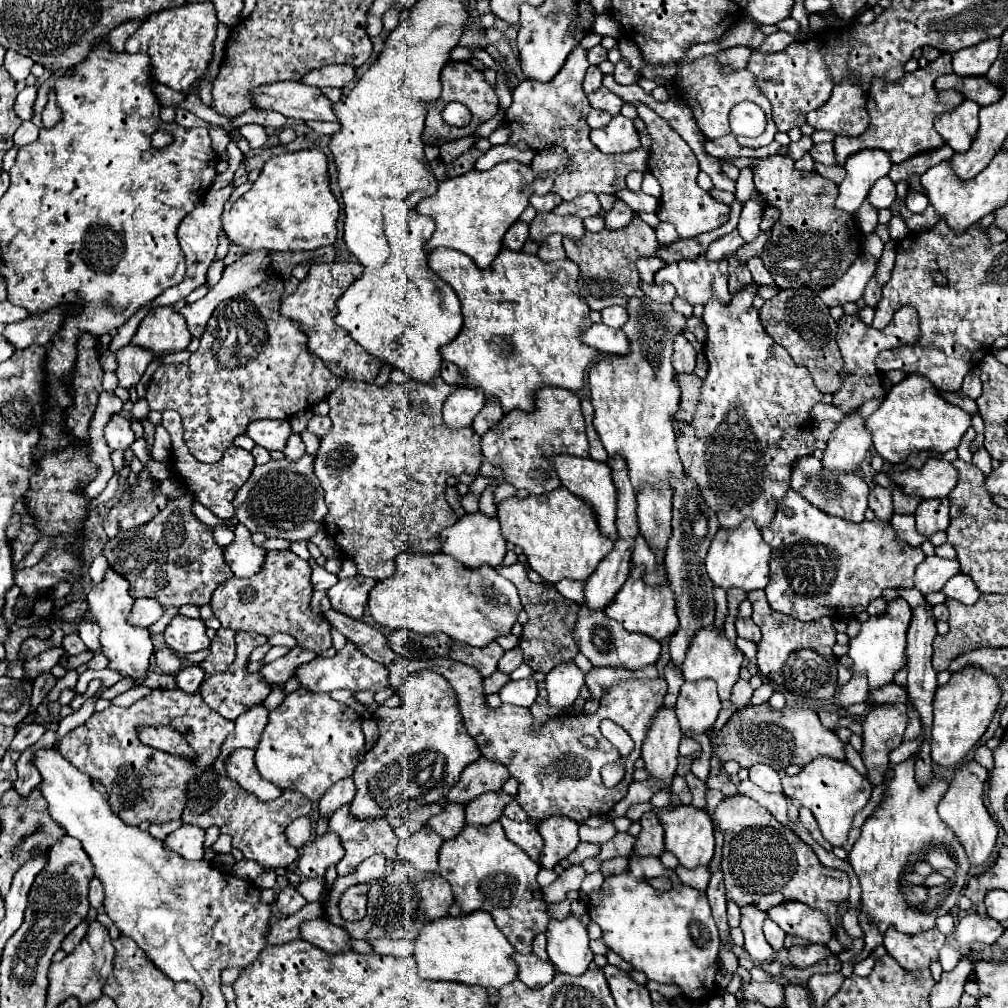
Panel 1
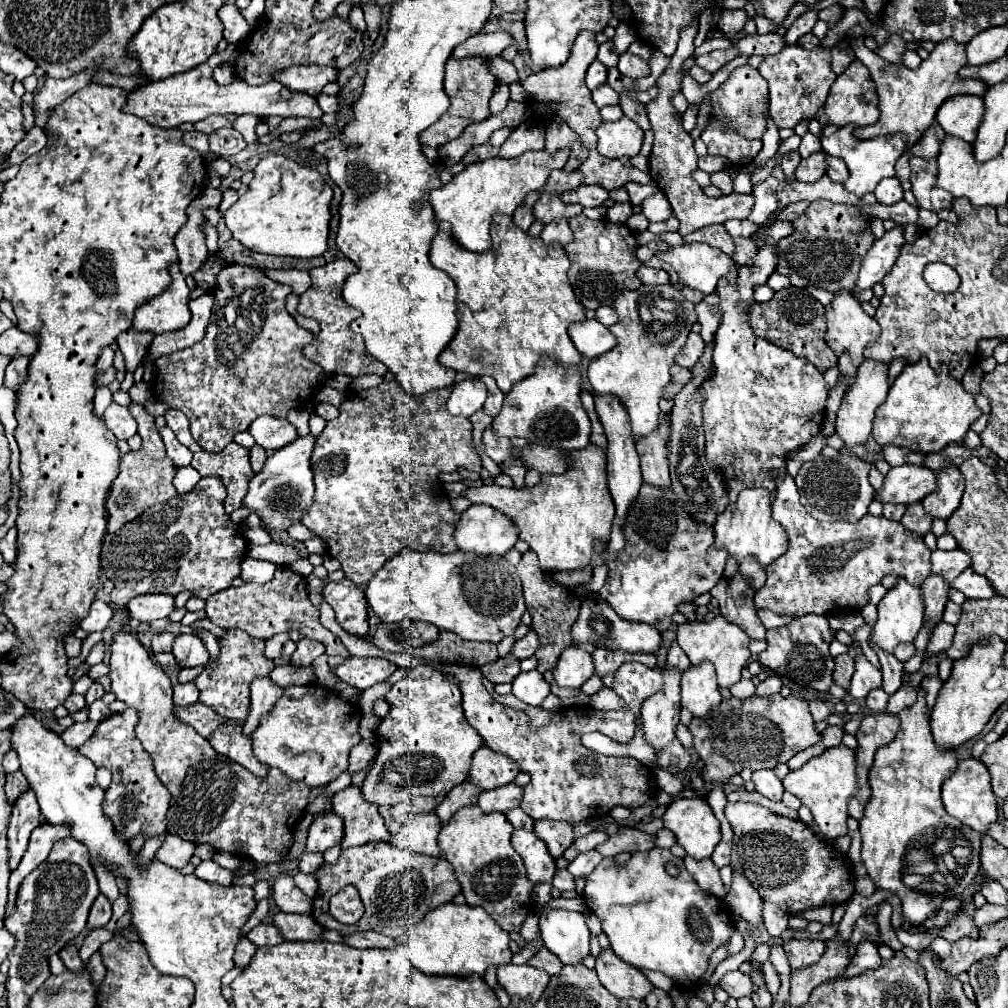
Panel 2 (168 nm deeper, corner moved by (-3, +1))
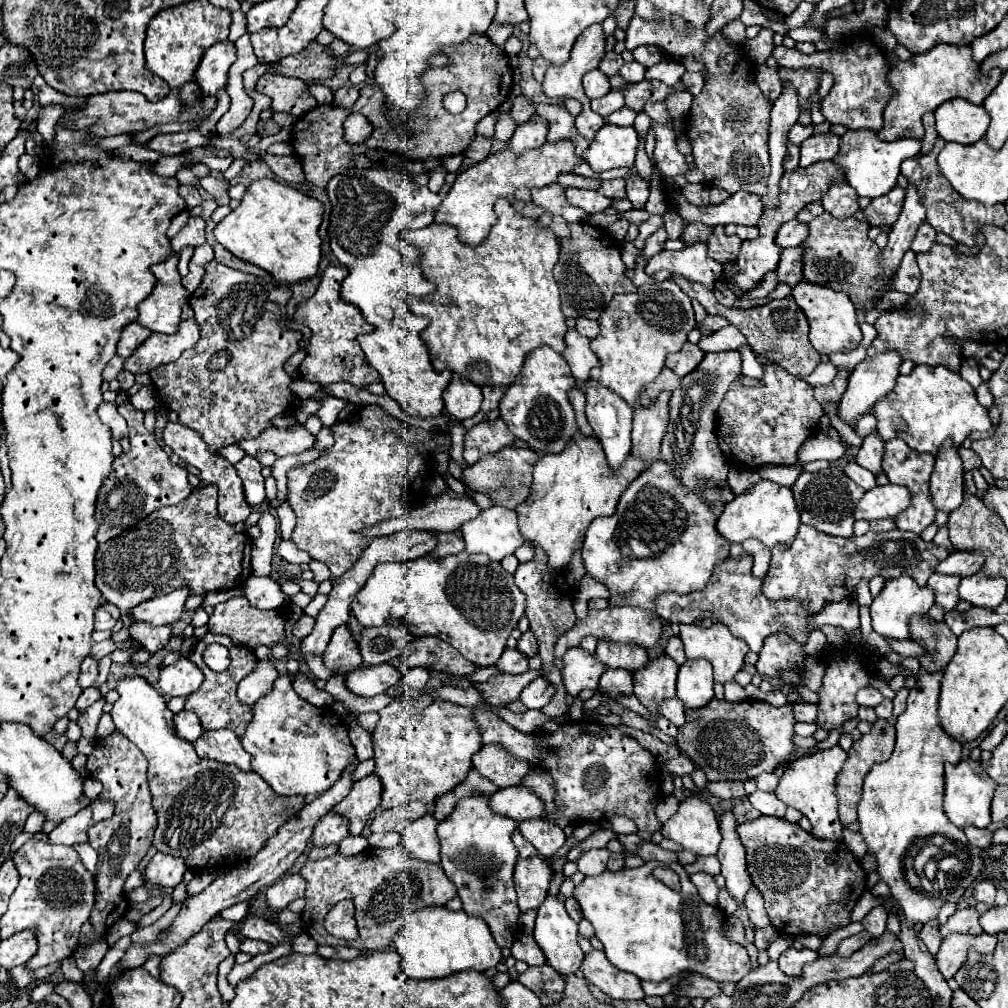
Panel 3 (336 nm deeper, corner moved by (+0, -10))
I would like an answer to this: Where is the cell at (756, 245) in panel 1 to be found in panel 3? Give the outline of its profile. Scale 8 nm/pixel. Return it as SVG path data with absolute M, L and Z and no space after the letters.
M792 219L780 227L780 231L776 235L776 245L782 249L798 247L806 237L808 237L808 227L798 223L798 219Z

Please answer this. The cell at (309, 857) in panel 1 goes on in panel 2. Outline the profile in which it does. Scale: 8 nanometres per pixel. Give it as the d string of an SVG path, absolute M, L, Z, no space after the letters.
M327 812L315 818L309 826L307 850L309 852L325 852L327 848L339 844L343 838L343 820L335 812Z

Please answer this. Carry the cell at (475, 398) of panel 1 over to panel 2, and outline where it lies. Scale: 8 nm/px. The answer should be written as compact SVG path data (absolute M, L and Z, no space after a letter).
M463 378L455 382L451 396L447 400L447 410L453 416L469 418L477 410L483 408L487 398L487 388L479 378Z

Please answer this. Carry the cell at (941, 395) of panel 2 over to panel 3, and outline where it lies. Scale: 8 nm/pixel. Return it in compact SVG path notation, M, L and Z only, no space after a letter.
M916 365L910 375L900 375L896 379L896 387L880 399L872 411L876 415L876 431L882 441L900 437L918 453L936 455L938 447L946 439L952 439L954 447L960 447L968 433L990 429L988 411L976 401L972 385L942 365Z

